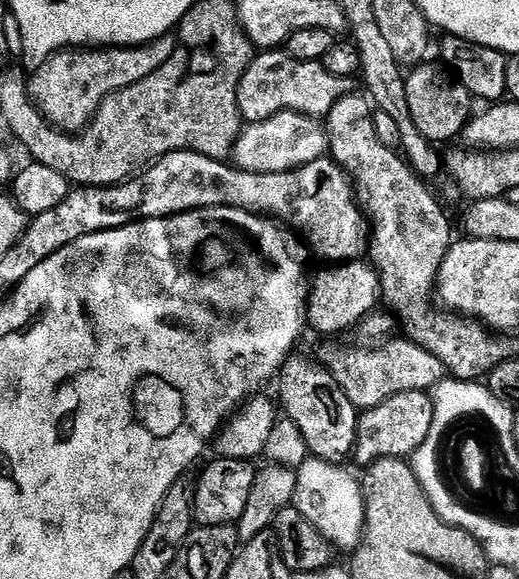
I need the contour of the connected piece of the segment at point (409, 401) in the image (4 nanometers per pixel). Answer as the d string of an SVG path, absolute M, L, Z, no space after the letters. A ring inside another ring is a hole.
M424 390L400 392L400 396L392 396L388 400L384 400L384 404L380 404L376 408L361 411L358 416L358 435L354 441L353 461L358 461L359 467L365 468L373 465L374 462L379 462L381 458L409 459L422 447L424 440L428 440L428 436L432 432L433 415L433 397Z

